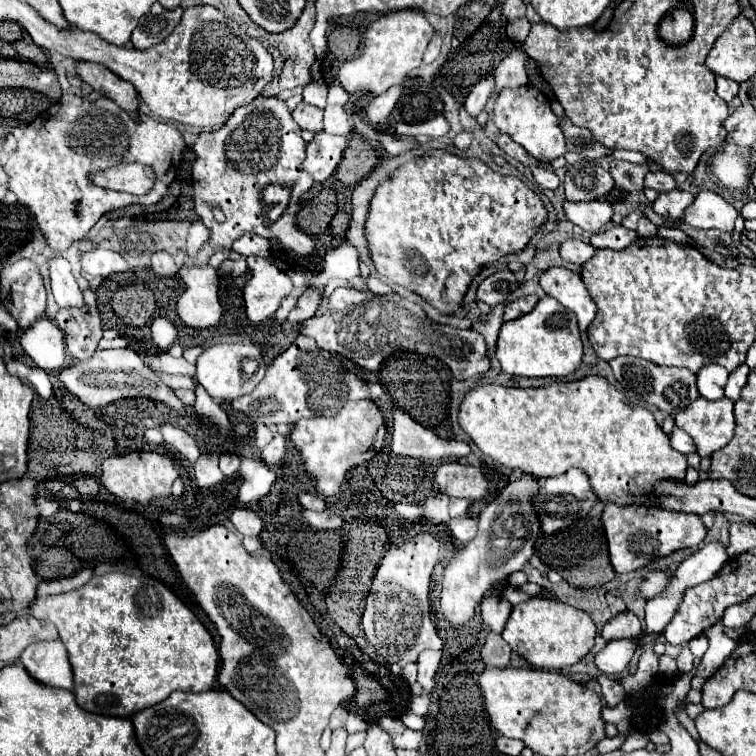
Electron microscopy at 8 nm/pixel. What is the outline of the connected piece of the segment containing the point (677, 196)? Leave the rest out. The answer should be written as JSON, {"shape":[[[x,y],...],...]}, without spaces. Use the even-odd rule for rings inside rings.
{"shape":[[[671,190],[671,192],[659,192],[657,200],[653,202],[653,208],[661,216],[683,218],[683,212],[691,202],[693,202],[693,194],[683,190]]]}

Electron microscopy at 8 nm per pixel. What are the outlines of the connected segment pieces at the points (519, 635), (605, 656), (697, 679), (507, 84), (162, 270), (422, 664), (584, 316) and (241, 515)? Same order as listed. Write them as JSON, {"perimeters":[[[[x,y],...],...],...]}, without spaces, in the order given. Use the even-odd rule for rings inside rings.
{"perimeters":[[[[529,598],[527,602],[513,606],[513,612],[503,630],[503,638],[511,650],[521,654],[535,668],[543,670],[563,670],[579,662],[593,648],[595,636],[597,628],[589,614],[565,602],[547,598]]],[[[625,638],[615,640],[615,642],[607,642],[605,648],[595,654],[595,666],[607,676],[623,672],[627,668],[627,664],[631,662],[639,642],[641,642],[639,638],[635,638],[635,642],[627,642]]],[[[721,620],[717,624],[713,624],[705,632],[705,636],[709,640],[709,648],[707,648],[707,652],[705,652],[705,656],[703,656],[703,660],[701,660],[695,676],[693,676],[693,680],[691,680],[691,682],[695,682],[695,688],[701,688],[703,682],[721,666],[721,662],[737,646],[735,640],[731,640],[731,638],[725,636],[725,626],[723,626]]],[[[523,46],[519,50],[511,52],[507,60],[503,60],[495,70],[495,90],[491,92],[491,98],[499,94],[503,88],[519,88],[527,86],[527,72],[525,72],[525,52]]],[[[155,252],[151,256],[151,270],[155,276],[175,276],[179,268],[167,252]]],[[[425,650],[425,652],[419,654],[419,658],[417,658],[417,666],[419,666],[417,682],[423,686],[423,692],[433,690],[433,676],[437,672],[437,662],[439,660],[441,660],[441,652]]],[[[549,268],[541,274],[541,288],[575,312],[579,318],[581,332],[587,334],[587,328],[591,326],[597,314],[597,306],[591,294],[587,292],[581,274],[567,268]]],[[[237,508],[231,514],[231,522],[237,528],[237,532],[243,534],[243,536],[259,536],[259,532],[263,530],[263,522],[261,522],[261,518],[253,510]]]]}

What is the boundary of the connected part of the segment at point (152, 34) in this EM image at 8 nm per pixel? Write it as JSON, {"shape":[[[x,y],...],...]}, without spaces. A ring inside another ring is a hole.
{"shape":[[[155,2],[151,10],[139,20],[137,28],[133,30],[131,44],[137,50],[145,50],[145,48],[151,48],[163,42],[173,32],[173,28],[179,24],[181,14],[183,14],[181,6],[175,10],[165,10],[159,2]]]}

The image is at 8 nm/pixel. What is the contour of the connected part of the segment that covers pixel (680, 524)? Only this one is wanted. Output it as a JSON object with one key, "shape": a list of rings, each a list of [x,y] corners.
{"shape":[[[607,504],[601,522],[609,540],[611,564],[617,574],[635,572],[637,568],[643,568],[657,558],[665,558],[681,548],[695,548],[703,542],[707,534],[701,518],[695,514],[683,514],[663,508],[649,508],[649,506]]]}

